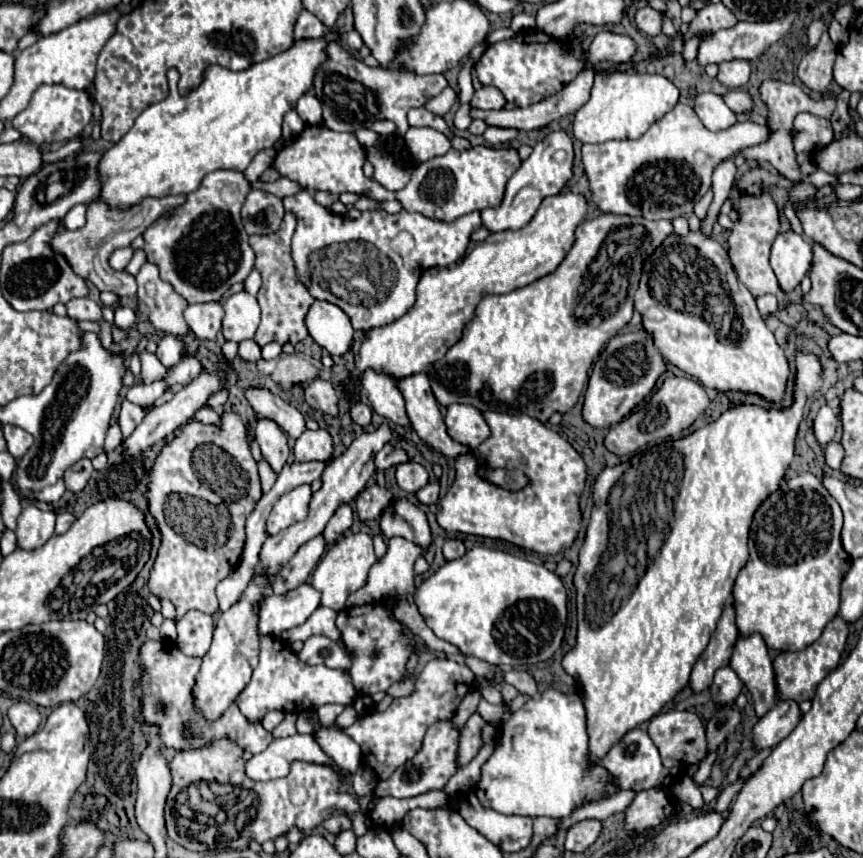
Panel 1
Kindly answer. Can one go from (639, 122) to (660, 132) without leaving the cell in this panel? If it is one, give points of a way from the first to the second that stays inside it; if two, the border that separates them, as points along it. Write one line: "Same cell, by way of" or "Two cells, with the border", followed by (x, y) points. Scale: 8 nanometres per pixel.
Two cells, with the border (583, 144), (601, 144), (610, 140), (640, 139), (652, 127), (652, 124), (655, 124), (662, 116), (671, 112), (676, 107), (676, 104), (679, 103)

